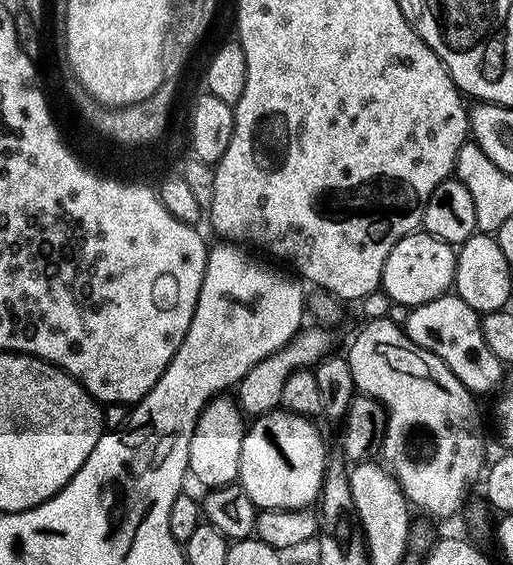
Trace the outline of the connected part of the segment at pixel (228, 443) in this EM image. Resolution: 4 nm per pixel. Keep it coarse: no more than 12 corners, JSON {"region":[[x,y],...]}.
{"region":[[230,395],[198,414],[189,476],[235,484],[247,422]]}

